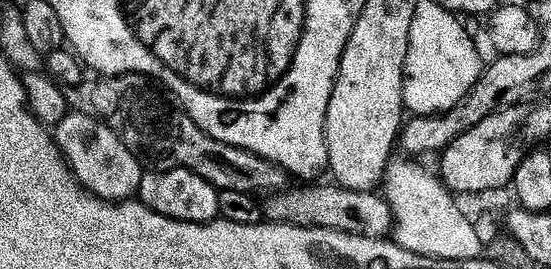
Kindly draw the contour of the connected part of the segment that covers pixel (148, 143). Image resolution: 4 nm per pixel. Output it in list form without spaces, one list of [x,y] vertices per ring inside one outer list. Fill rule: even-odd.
[[[131,74],[94,79],[98,80],[90,78],[78,87],[67,87],[67,105],[75,113],[102,121],[136,159],[156,166],[157,171],[187,168],[192,174],[200,174],[200,178],[207,180],[212,187],[224,191],[273,194],[287,187],[288,173],[283,168],[248,150],[228,146],[200,130],[193,118],[181,107],[173,108],[169,104],[171,101],[165,95],[162,97],[147,77]]]

